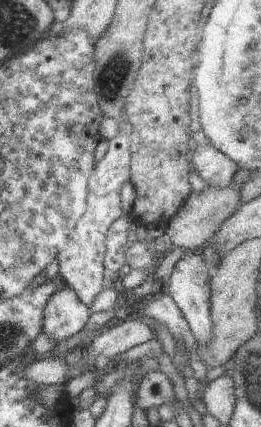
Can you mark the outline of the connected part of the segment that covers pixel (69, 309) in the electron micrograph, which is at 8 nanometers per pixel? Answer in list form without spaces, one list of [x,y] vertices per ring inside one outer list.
[[[64,284],[50,296],[44,308],[42,330],[46,336],[50,336],[50,340],[62,342],[69,336],[78,334],[86,326],[90,315],[91,312],[78,300],[74,289]]]

